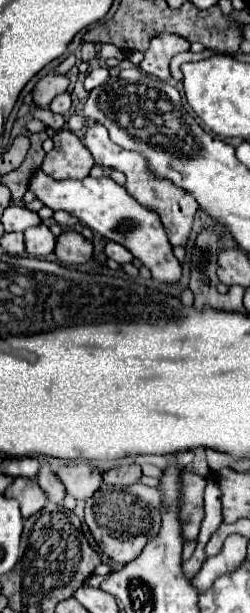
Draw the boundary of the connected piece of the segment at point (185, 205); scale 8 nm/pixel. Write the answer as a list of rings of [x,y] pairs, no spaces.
[[[94,123],[92,127],[88,127],[88,131],[84,135],[84,145],[92,153],[96,165],[112,167],[112,169],[118,169],[118,171],[122,171],[126,175],[128,193],[138,203],[146,205],[148,209],[152,209],[152,211],[156,211],[160,215],[162,225],[164,225],[172,245],[182,245],[184,247],[188,243],[188,235],[192,231],[194,213],[198,209],[198,203],[192,197],[192,193],[180,189],[178,185],[172,185],[172,181],[164,181],[164,179],[152,177],[152,173],[148,173],[148,163],[144,161],[144,157],[140,157],[140,153],[136,153],[136,151],[126,151],[126,149],[120,149],[116,143],[112,143],[110,137],[108,137],[108,129],[104,129],[104,125],[100,125],[100,123]]]

